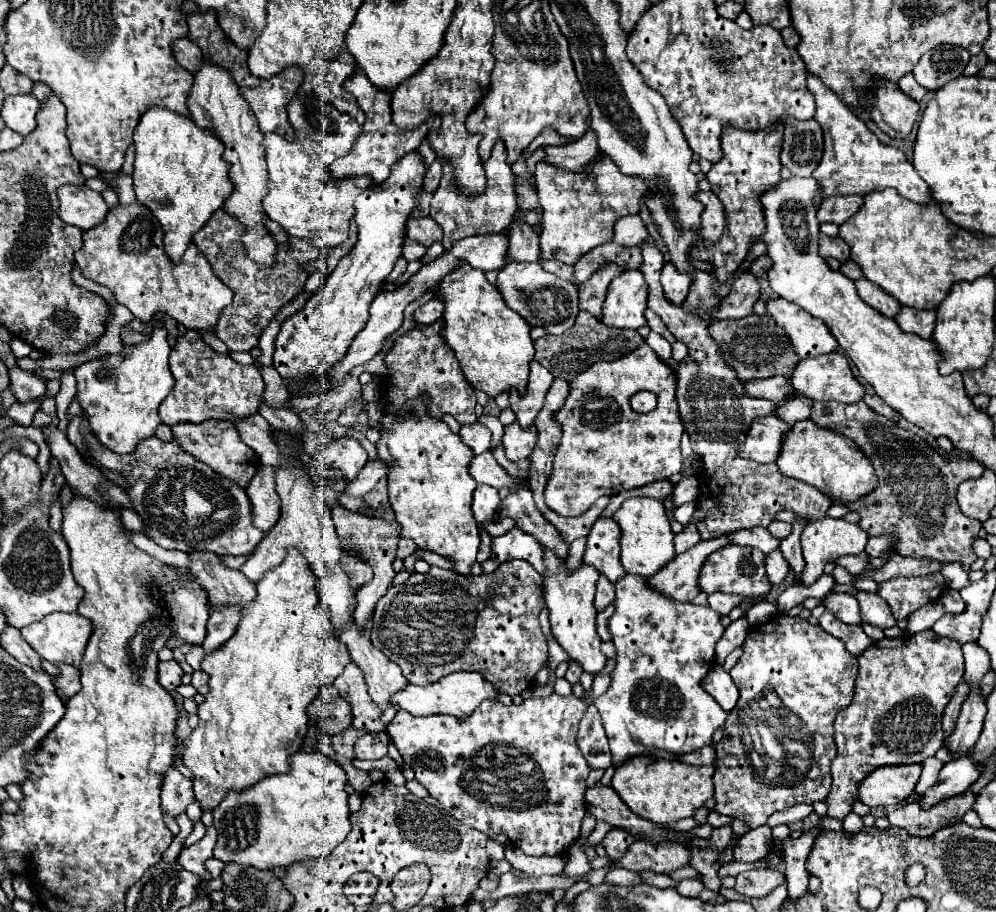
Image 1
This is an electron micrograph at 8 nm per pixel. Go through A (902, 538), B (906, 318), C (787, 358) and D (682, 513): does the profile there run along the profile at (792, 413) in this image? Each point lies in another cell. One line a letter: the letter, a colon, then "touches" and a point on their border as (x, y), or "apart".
A: touches (811, 409)
B: apart
C: apart
D: apart

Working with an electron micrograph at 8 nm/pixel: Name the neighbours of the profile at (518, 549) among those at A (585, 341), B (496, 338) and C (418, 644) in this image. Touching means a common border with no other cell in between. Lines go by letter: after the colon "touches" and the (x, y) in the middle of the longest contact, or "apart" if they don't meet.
A: apart
B: apart
C: touches (527, 561)

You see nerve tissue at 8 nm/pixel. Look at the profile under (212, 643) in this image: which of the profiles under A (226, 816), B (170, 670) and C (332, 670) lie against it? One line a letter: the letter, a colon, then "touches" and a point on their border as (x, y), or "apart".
A: apart
B: apart
C: touches (229, 638)

